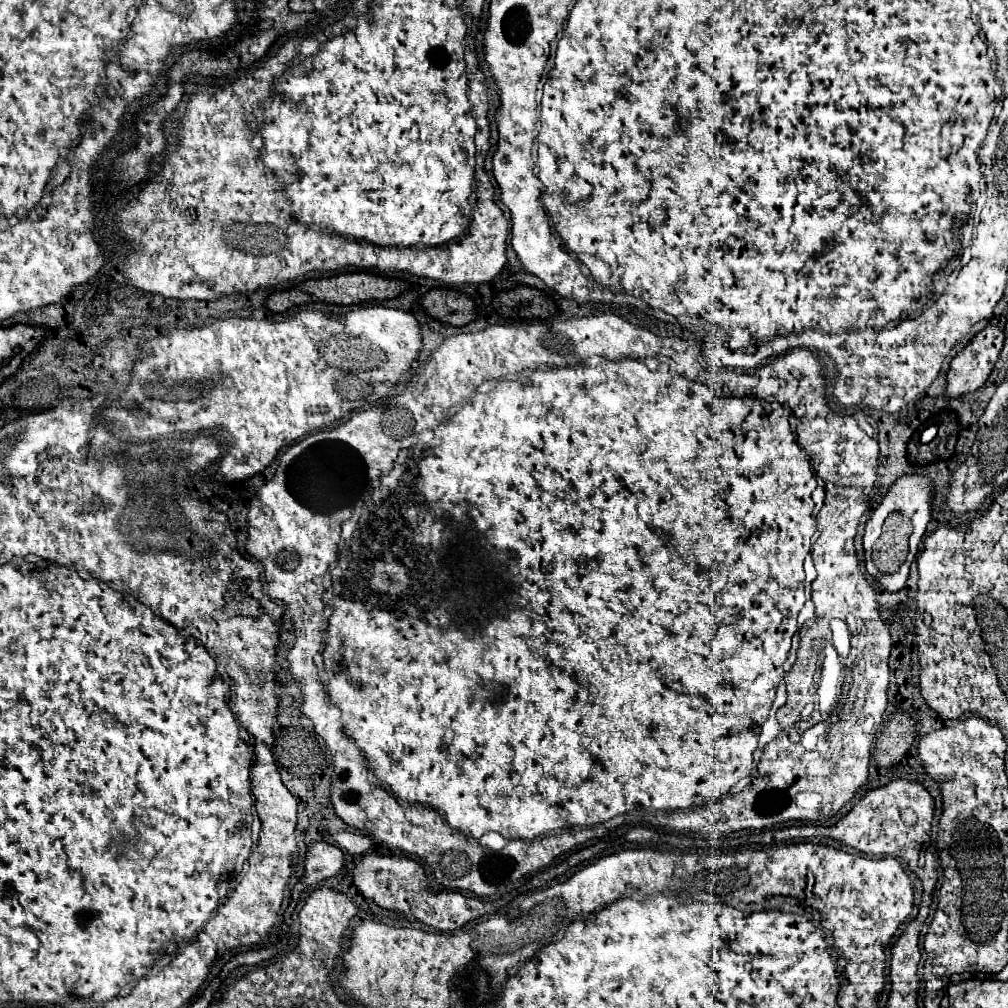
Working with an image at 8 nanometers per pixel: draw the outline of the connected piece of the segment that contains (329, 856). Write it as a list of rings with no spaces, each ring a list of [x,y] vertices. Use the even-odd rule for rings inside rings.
[[[324,841],[312,843],[306,851],[304,881],[306,885],[316,885],[324,879],[338,875],[342,865],[344,865],[344,853],[338,847]]]

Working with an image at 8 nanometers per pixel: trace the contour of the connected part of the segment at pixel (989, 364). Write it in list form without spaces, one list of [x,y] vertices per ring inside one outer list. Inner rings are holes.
[[[986,327],[984,331],[980,331],[966,345],[966,349],[952,359],[944,397],[956,399],[980,389],[994,369],[994,363],[1002,349],[1002,341],[1004,333],[996,327]]]

